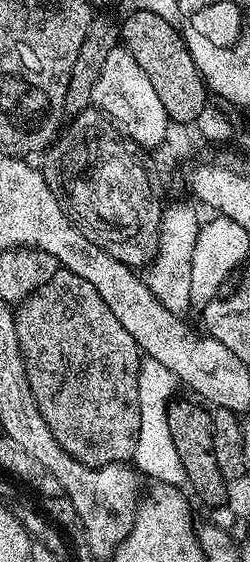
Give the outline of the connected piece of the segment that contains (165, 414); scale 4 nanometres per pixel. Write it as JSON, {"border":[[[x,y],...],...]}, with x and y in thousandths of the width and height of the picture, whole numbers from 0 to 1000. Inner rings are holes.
{"border":[[[584,635],[568,642],[556,662],[564,753],[556,754],[556,783],[540,790],[524,822],[584,852],[612,851],[596,854],[724,868],[748,859],[748,840],[732,840],[732,819],[716,819],[716,804],[700,801],[676,760],[676,724],[696,714],[692,699],[704,694],[716,694],[716,681],[684,662],[684,655],[652,655],[652,648],[636,648],[636,641],[616,637]]]}

